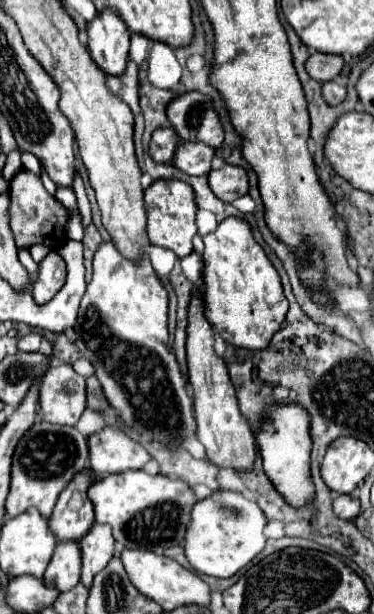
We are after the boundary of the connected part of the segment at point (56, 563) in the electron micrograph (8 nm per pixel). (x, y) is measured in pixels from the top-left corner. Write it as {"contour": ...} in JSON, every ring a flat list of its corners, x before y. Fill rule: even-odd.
{"contour":[[59,542,45,570,45,584,57,588,59,592,67,592,79,582,79,570,81,570,79,542]]}

